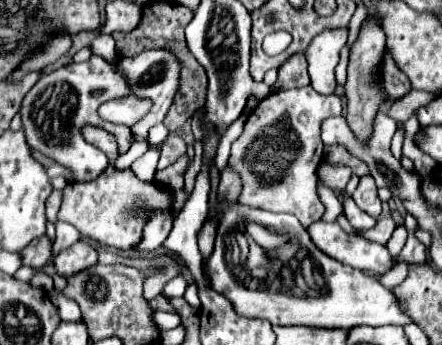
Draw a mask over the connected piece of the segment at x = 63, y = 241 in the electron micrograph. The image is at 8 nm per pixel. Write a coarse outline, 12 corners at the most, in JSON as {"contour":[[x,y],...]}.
{"contour":[[59,221],[53,257],[79,241],[73,225]]}

